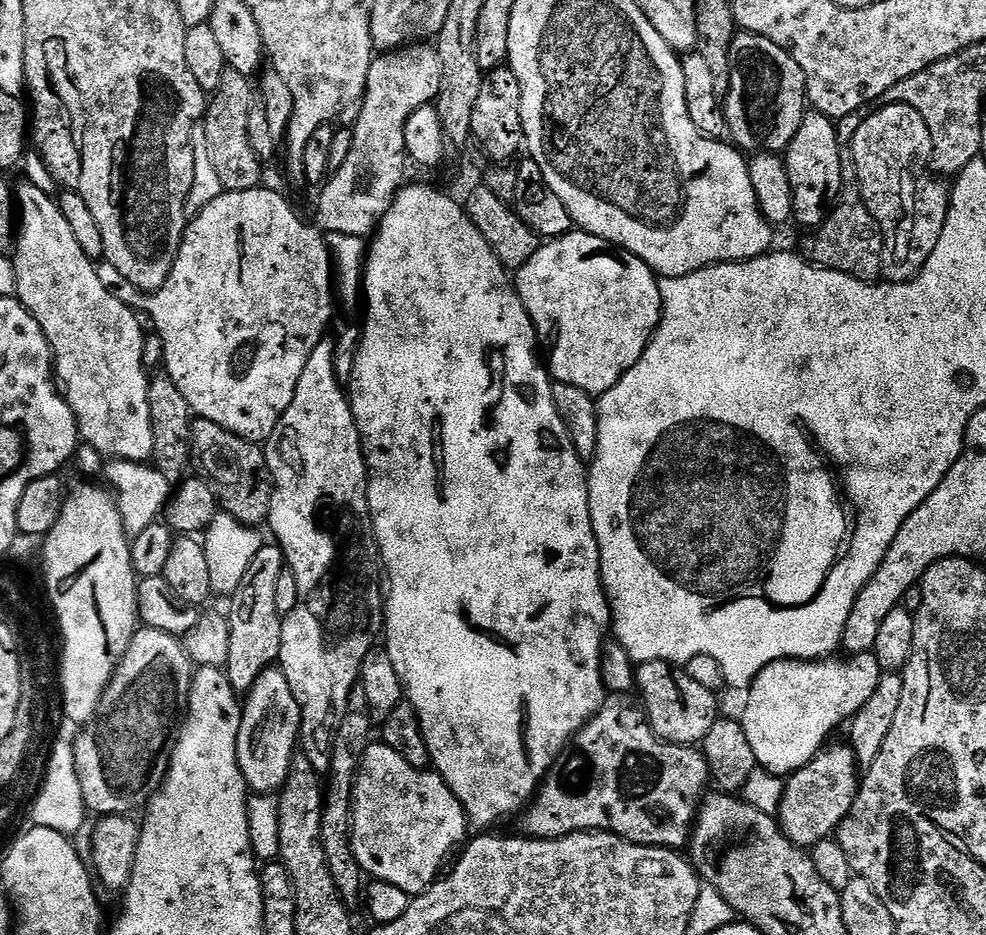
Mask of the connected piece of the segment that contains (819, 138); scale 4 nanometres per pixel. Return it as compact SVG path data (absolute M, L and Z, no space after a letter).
M812 110L798 126L798 134L786 149L786 167L792 182L792 207L797 213L807 208L828 210L841 199L840 187L844 184L844 164L840 161L840 140L836 137L837 125L828 116Z

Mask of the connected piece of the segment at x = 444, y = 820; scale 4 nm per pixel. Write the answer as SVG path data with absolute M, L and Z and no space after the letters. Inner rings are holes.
M369 743L360 759L360 772L356 776L352 799L352 849L360 863L361 873L367 874L373 881L401 887L410 897L418 896L436 883L441 875L440 867L447 862L448 855L465 843L468 828L468 813L439 772L415 768L388 744Z

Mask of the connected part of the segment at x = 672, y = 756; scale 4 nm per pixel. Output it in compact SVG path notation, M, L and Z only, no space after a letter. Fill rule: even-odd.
M627 692L609 695L604 705L580 729L578 744L579 740L580 753L570 757L568 761L565 759L559 767L545 776L535 800L523 813L522 832L525 837L558 839L572 832L595 830L610 832L631 843L645 844L647 847L675 850L689 847L696 813L706 795L704 787L710 784L708 761L699 747L669 744L648 723L647 713L638 705L637 697Z

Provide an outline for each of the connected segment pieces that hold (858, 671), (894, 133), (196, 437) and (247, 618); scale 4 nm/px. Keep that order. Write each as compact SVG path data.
M871 651L858 652L847 658L849 660L775 660L756 675L746 692L748 701L744 704L742 723L746 730L746 738L750 738L750 746L754 749L756 763L761 769L767 769L781 778L791 776L821 752L829 743L828 735L843 720L844 723L851 721L852 717L862 710L862 706L870 702L874 690L878 690L878 682L882 675L879 661Z
M909 104L881 105L876 112L857 123L852 138L852 158L858 178L859 197L865 209L880 223L885 235L885 247L897 245L901 229L911 229L918 216L918 186L933 177L924 164L931 159L933 136L929 124L916 108Z
M196 418L191 421L191 463L194 465L195 475L208 484L216 495L217 505L225 513L238 522L251 526L260 526L267 521L268 511L272 505L272 476L268 473L265 449L259 443L243 440L238 434L218 426L218 422Z
M274 542L265 543L255 558L249 564L236 593L232 596L232 608L228 610L230 626L230 654L224 670L228 674L233 689L237 693L245 693L251 689L259 674L271 667L280 657L281 652L281 626L283 624L282 608L278 606L278 590L280 578L284 575L286 565L284 563L284 552Z

